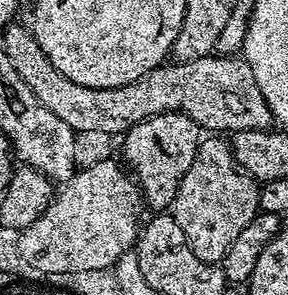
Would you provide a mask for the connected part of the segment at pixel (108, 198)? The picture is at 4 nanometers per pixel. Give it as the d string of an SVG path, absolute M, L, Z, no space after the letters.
M104 159L101 163L90 164L85 171L84 168L77 170L76 174L55 192L46 213L42 213L38 221L20 231L18 253L22 253L33 272L41 271L42 274L51 277L86 270L104 273L108 268L113 268L124 252L135 244L142 226L142 192L135 178L119 162L117 163L112 159Z

